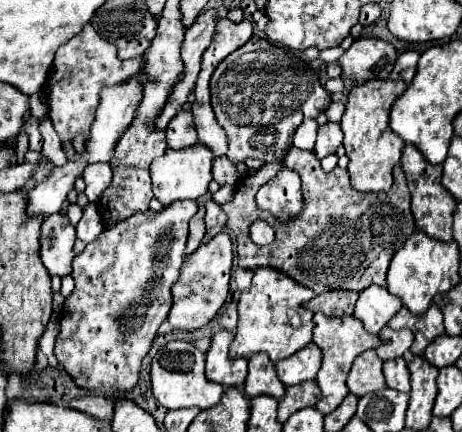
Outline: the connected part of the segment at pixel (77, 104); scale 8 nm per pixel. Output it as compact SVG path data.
M86 25L82 33L60 45L54 55L52 67L48 71L48 81L44 85L44 93L46 93L44 103L48 105L48 117L52 119L52 125L60 135L62 143L72 141L76 135L88 137L96 117L96 109L100 105L100 91L104 87L114 87L132 79L134 73L138 71L140 71L140 61L118 59L118 51L114 49L114 45L104 41L92 29L92 25Z

